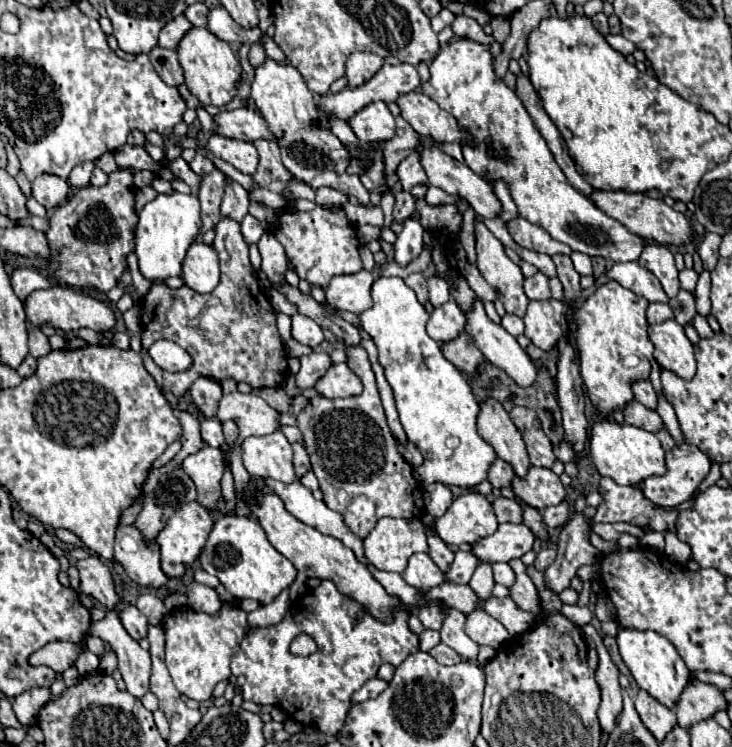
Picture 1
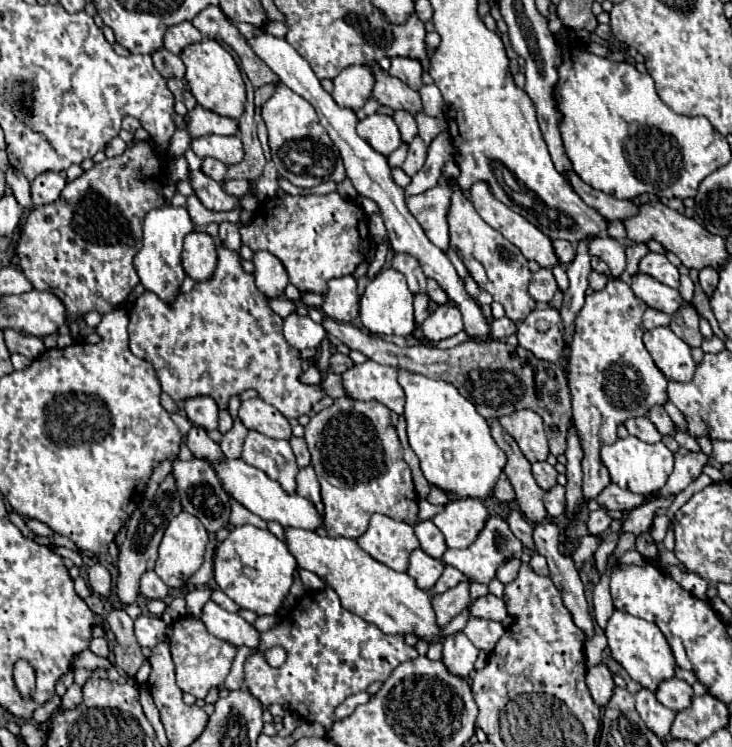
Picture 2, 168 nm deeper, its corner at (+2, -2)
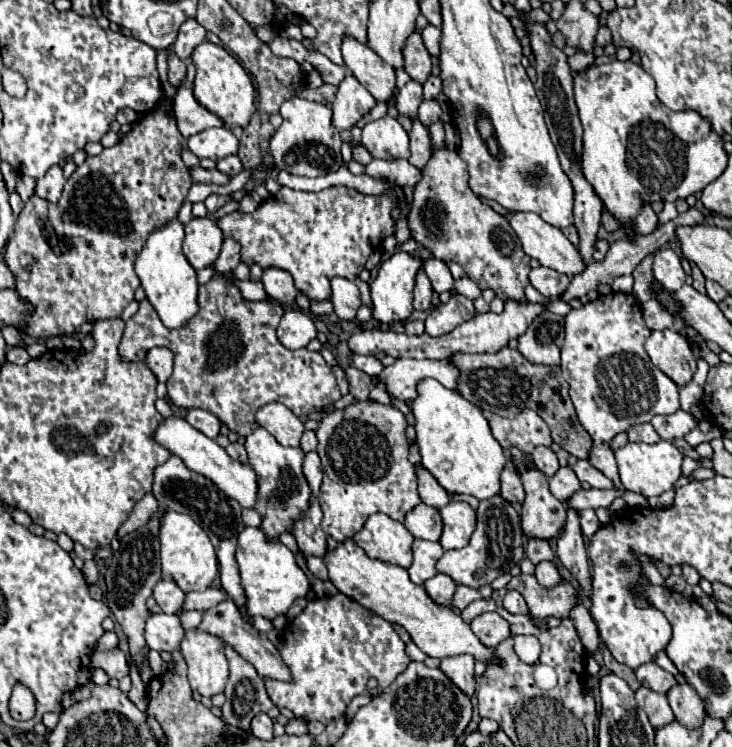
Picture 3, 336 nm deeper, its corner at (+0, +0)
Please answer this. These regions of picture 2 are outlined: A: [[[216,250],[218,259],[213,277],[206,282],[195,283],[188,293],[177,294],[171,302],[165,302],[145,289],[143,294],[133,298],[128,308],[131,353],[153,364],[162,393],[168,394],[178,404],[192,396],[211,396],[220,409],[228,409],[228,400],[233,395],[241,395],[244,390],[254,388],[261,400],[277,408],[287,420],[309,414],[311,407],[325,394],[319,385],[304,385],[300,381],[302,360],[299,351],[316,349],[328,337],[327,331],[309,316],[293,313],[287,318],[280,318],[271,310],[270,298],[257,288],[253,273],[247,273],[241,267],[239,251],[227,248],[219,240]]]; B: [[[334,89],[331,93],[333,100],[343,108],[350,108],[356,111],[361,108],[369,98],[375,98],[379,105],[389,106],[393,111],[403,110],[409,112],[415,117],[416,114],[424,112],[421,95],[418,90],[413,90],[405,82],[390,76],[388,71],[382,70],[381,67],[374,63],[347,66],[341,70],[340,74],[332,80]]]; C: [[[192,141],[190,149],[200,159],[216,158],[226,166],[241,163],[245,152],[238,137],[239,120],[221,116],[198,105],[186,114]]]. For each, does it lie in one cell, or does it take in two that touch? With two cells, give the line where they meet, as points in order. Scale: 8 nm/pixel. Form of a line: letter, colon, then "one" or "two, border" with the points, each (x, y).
A: two, border (284, 319), (281, 332), (286, 341), (298, 351)
B: two, border (372, 65), (371, 70), (374, 77), (372, 97)
C: two, border (236, 135), (211, 133), (192, 139)

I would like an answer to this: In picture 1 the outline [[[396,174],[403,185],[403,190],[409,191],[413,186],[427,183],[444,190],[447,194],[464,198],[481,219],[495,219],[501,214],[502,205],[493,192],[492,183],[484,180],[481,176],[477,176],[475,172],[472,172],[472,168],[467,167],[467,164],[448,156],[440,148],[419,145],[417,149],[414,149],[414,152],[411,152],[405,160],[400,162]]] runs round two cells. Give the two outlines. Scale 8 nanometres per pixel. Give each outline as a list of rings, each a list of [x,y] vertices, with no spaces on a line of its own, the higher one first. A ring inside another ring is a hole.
[[[422,144],[418,146],[417,150],[420,153],[422,166],[427,174],[428,185],[440,188],[447,194],[454,194],[462,199],[464,198],[475,211],[475,214],[479,215],[481,219],[495,219],[500,216],[502,205],[499,198],[495,196],[495,192],[493,192],[492,183],[484,180],[481,176],[477,176],[475,172],[472,172],[472,168],[467,167],[467,164],[448,156],[440,148],[429,148]]]
[[[414,149],[414,152],[411,152],[405,160],[400,162],[396,174],[403,185],[403,190],[409,191],[413,186],[428,183],[427,174],[422,166],[420,153],[417,149]]]

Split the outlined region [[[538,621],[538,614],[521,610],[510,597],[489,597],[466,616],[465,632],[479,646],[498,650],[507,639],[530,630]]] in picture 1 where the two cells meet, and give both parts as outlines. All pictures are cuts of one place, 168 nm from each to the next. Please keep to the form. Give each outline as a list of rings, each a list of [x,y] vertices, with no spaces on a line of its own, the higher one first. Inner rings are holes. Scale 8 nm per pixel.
[[[489,597],[481,604],[481,607],[483,607],[484,612],[487,612],[487,615],[495,618],[505,626],[510,637],[523,634],[531,627],[535,627],[536,623],[540,621],[538,614],[521,610],[510,597]]]
[[[481,606],[466,616],[465,632],[479,646],[489,646],[494,650],[510,638],[505,626],[487,615]]]

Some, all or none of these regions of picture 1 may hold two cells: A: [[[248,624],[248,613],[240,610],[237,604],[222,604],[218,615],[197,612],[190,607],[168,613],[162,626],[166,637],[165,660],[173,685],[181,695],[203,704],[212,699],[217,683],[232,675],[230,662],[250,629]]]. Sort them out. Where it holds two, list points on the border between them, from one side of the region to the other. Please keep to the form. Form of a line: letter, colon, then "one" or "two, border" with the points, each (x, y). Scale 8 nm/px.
A: one

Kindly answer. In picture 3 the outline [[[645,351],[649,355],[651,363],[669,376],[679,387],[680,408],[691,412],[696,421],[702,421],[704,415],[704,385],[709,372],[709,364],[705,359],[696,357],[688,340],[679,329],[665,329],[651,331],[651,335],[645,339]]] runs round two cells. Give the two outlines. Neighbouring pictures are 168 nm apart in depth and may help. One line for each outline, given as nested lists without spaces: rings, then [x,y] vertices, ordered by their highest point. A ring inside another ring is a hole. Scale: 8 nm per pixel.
[[[679,329],[651,331],[651,335],[645,339],[644,347],[651,363],[678,387],[691,382],[699,358]]]
[[[699,358],[697,370],[689,384],[679,387],[680,408],[691,412],[696,421],[702,421],[704,415],[704,385],[709,372],[709,364],[705,359]]]

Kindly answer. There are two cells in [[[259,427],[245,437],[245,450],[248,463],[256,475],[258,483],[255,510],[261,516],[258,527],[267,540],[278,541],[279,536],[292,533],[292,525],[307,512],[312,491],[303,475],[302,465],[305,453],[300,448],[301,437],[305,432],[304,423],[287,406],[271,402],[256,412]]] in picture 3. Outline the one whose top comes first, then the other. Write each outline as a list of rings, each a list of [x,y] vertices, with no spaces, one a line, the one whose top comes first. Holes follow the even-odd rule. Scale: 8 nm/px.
[[[271,402],[256,412],[259,427],[265,428],[282,446],[300,447],[304,423],[287,406]]]
[[[262,427],[246,436],[244,445],[249,466],[253,468],[258,483],[255,501],[255,510],[261,516],[258,528],[265,533],[267,540],[278,541],[281,534],[292,533],[292,525],[310,506],[312,491],[302,470],[305,453],[300,447],[282,446]]]

